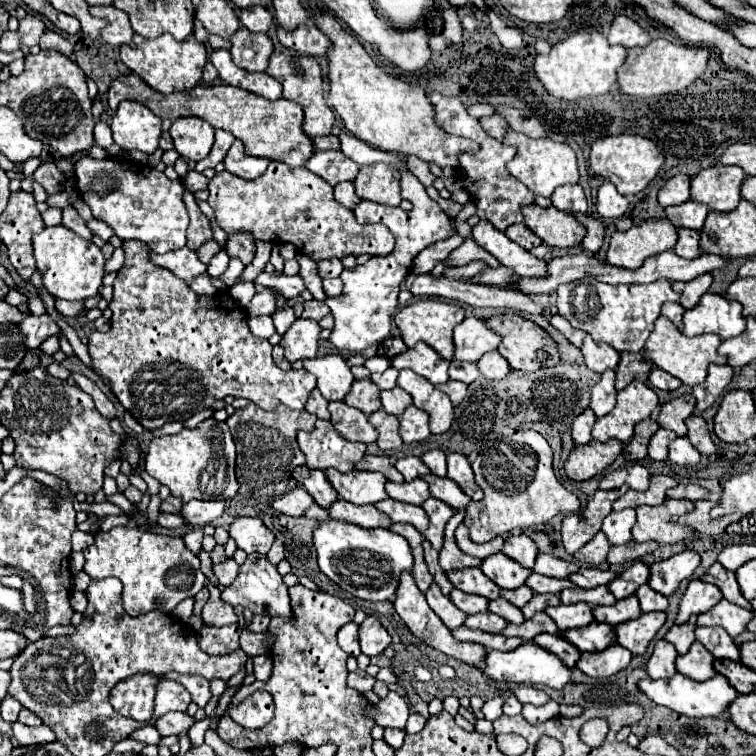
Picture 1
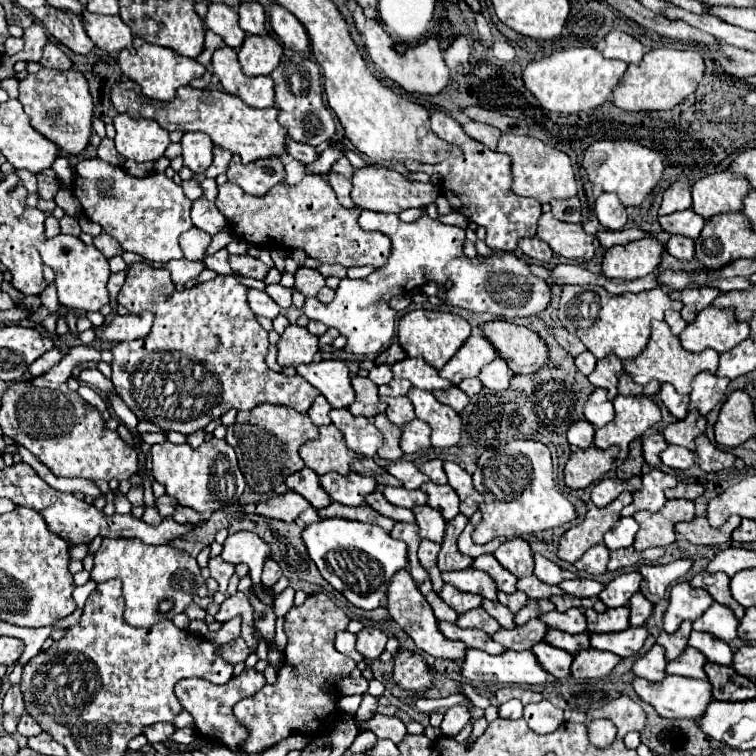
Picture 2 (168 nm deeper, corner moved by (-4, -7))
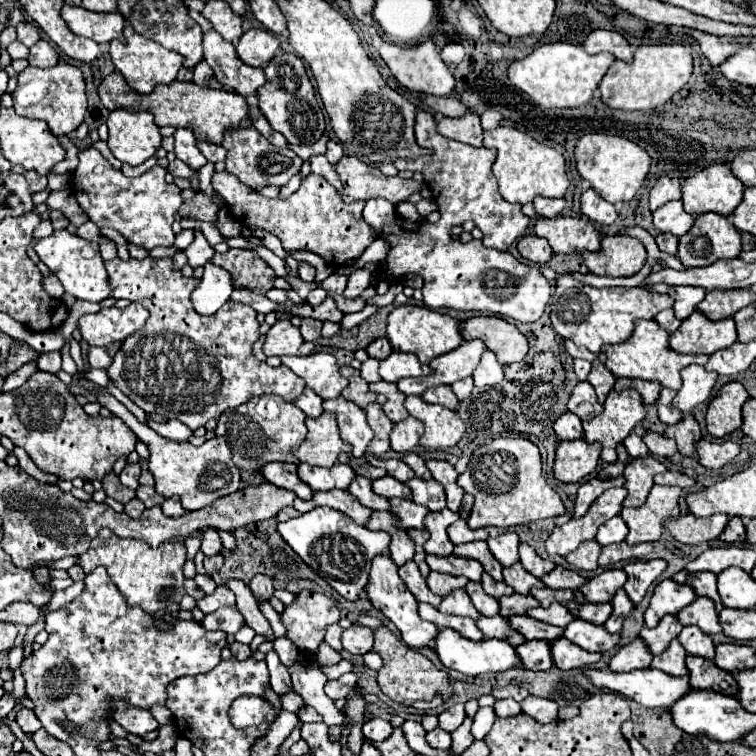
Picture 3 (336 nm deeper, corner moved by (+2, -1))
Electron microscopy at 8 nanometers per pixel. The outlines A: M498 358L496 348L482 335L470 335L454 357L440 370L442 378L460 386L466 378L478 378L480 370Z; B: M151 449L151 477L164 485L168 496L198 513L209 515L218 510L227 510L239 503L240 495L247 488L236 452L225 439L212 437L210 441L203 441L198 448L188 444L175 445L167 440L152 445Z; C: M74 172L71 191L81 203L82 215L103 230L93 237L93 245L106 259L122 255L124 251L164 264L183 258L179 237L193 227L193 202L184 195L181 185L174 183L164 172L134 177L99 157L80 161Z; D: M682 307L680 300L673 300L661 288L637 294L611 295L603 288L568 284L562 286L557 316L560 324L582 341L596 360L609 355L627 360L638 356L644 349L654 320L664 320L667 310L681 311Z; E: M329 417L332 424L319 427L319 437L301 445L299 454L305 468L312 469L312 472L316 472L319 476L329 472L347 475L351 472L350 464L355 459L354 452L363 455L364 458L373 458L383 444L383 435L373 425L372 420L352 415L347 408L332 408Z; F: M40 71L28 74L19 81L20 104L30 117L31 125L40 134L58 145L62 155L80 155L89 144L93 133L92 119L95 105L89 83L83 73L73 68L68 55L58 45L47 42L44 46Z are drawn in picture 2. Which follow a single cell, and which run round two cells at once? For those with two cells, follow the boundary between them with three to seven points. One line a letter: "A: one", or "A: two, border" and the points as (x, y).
A: one
B: one
C: two, border (103, 232), (105, 231), (110, 235), (124, 250)
D: one
E: two, border (332, 424), (339, 430), (345, 444), (353, 452)
F: two, border (41, 68), (46, 67), (60, 70), (72, 68)

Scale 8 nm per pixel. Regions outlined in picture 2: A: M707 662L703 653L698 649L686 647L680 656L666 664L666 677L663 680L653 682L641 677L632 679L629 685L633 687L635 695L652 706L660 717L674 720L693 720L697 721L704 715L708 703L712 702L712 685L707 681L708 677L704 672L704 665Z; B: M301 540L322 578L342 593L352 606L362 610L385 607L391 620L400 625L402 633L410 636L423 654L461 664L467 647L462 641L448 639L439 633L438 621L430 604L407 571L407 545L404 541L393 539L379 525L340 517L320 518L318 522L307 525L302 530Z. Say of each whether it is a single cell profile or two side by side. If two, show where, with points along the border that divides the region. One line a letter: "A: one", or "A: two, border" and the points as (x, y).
A: two, border (666, 674), (678, 674), (680, 676), (706, 680)
B: two, border (406, 569), (400, 568), (389, 578), (384, 606)

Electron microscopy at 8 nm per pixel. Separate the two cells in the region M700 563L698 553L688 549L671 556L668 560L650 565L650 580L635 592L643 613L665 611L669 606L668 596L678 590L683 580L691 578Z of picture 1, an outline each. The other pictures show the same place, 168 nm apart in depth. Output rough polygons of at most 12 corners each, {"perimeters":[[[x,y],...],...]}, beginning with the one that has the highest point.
{"perimeters":[[[691,550],[650,565],[652,591],[671,596],[701,558]],[[648,583],[636,590],[643,613],[665,611],[669,598]]]}

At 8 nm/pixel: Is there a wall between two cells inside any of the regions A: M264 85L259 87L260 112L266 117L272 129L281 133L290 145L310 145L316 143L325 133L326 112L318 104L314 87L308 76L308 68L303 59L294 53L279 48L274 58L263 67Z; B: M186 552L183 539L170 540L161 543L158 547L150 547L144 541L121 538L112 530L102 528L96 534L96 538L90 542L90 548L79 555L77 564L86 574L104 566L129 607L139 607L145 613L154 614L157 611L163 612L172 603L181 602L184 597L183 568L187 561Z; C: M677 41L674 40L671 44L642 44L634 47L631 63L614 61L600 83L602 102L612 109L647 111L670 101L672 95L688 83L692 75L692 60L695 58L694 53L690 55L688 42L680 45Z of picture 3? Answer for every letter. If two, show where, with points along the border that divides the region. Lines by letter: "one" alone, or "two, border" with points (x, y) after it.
A: one
B: one
C: one

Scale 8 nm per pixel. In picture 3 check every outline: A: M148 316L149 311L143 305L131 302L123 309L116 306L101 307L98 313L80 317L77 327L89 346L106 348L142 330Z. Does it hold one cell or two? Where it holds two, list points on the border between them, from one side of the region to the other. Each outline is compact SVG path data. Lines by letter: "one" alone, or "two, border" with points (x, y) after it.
A: one

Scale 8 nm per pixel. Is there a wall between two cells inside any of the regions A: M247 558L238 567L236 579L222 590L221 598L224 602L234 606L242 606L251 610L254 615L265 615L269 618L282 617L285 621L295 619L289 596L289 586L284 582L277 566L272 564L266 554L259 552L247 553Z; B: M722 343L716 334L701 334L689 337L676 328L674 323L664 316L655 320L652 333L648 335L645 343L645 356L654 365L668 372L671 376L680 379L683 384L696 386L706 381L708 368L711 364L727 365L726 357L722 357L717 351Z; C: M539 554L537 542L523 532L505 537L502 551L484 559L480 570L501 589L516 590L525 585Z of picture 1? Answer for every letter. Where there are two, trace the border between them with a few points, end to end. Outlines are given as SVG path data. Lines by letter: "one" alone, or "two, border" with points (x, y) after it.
A: one
B: one
C: two, border (501, 552), (516, 561), (530, 569)

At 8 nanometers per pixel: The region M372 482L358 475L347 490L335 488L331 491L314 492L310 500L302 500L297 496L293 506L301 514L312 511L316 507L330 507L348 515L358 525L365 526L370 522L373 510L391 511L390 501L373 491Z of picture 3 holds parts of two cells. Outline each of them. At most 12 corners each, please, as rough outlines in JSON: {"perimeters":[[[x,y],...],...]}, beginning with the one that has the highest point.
{"perimeters":[[[370,479],[352,480],[351,495],[363,507],[391,511],[390,501],[373,491]],[[336,488],[314,492],[310,500],[297,496],[301,514],[330,507],[358,525],[370,522],[373,509],[363,507],[350,491]]]}

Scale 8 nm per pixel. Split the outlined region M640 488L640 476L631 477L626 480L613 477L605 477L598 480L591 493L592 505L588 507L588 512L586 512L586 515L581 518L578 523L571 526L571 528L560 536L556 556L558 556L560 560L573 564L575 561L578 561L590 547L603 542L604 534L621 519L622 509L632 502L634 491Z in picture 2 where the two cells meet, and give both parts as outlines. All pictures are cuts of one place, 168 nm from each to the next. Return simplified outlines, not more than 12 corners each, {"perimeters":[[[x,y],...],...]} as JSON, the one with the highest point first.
{"perimeters":[[[640,476],[626,480],[605,477],[591,493],[591,504],[604,508],[622,492],[640,488]],[[633,493],[586,515],[560,536],[556,556],[571,564],[621,519]]]}

